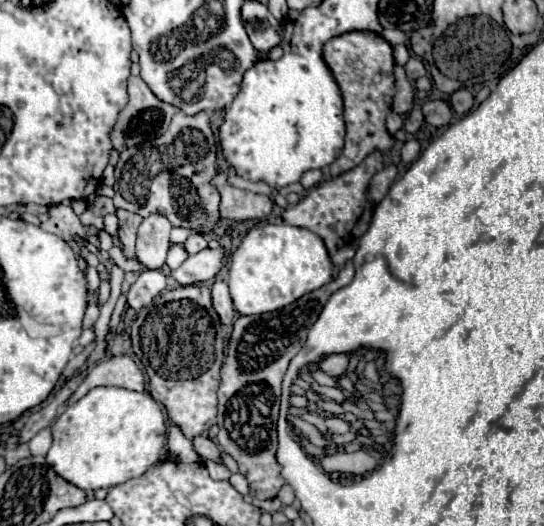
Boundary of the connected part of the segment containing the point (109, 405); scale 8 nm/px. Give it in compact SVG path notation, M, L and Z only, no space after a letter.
M96 387L58 417L52 427L54 443L46 455L48 465L84 491L108 489L144 475L158 463L166 443L162 407L148 395L120 387Z

